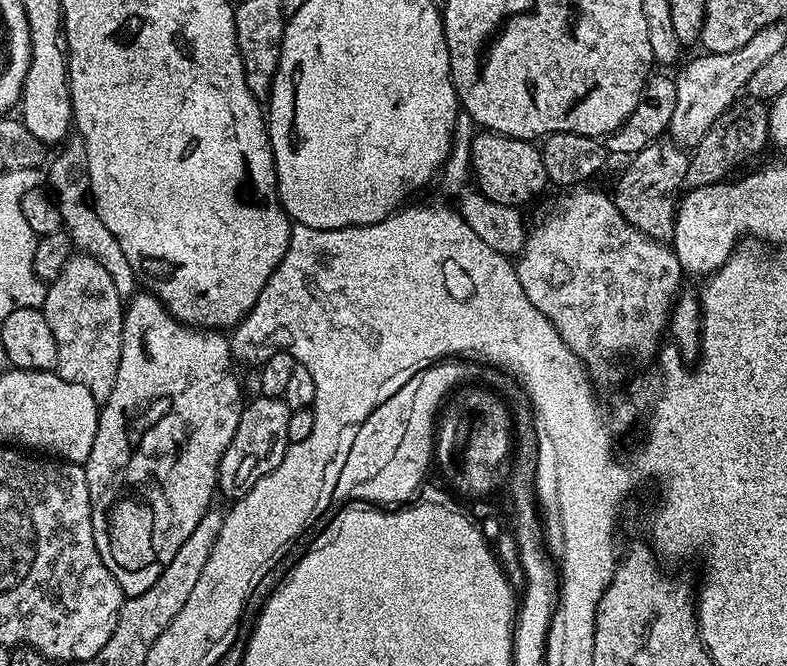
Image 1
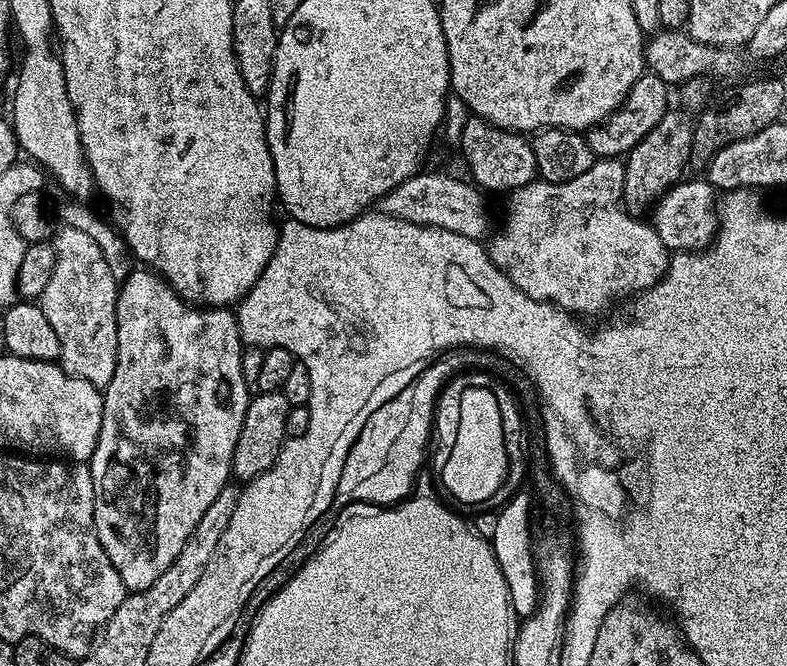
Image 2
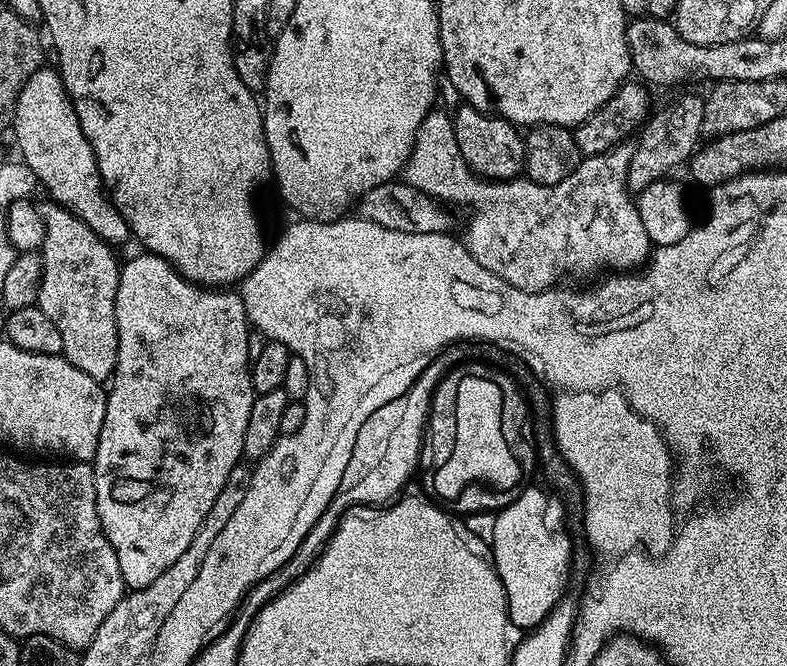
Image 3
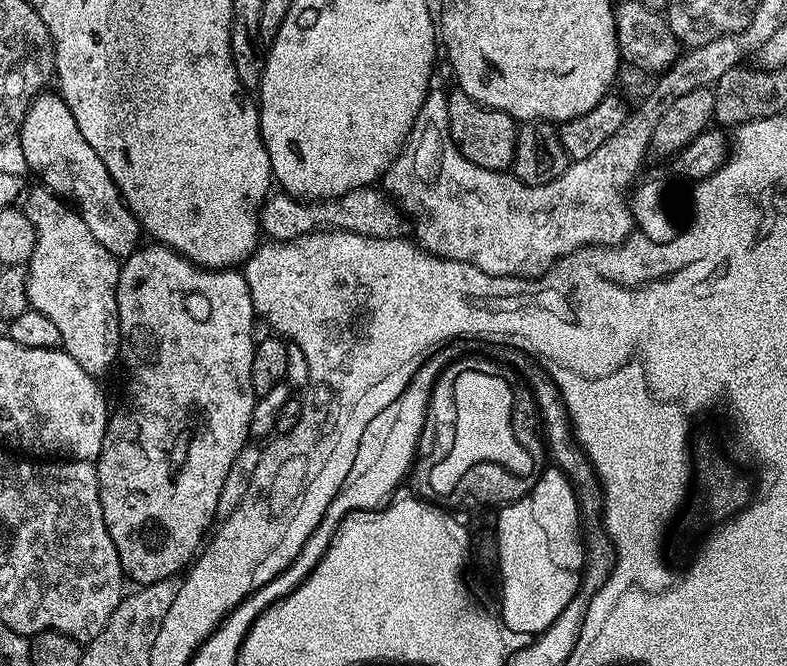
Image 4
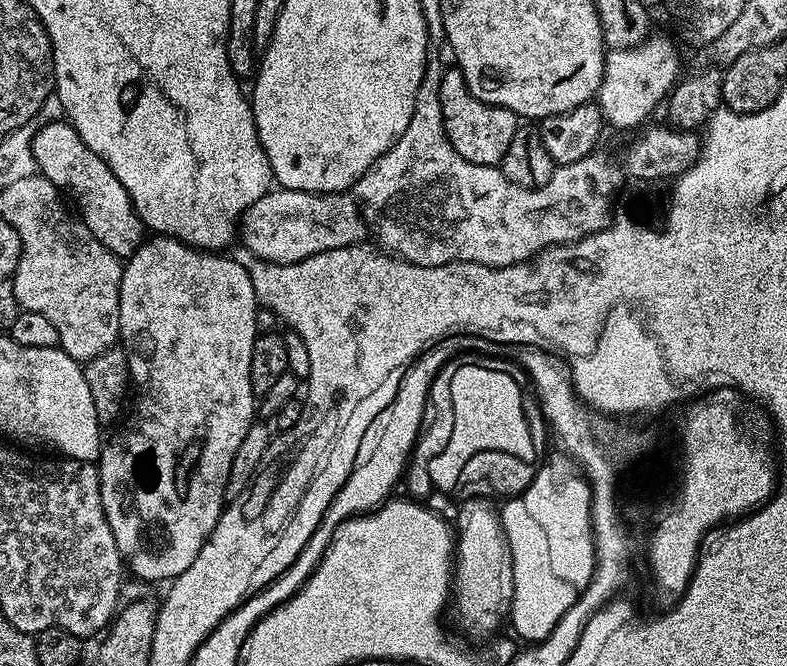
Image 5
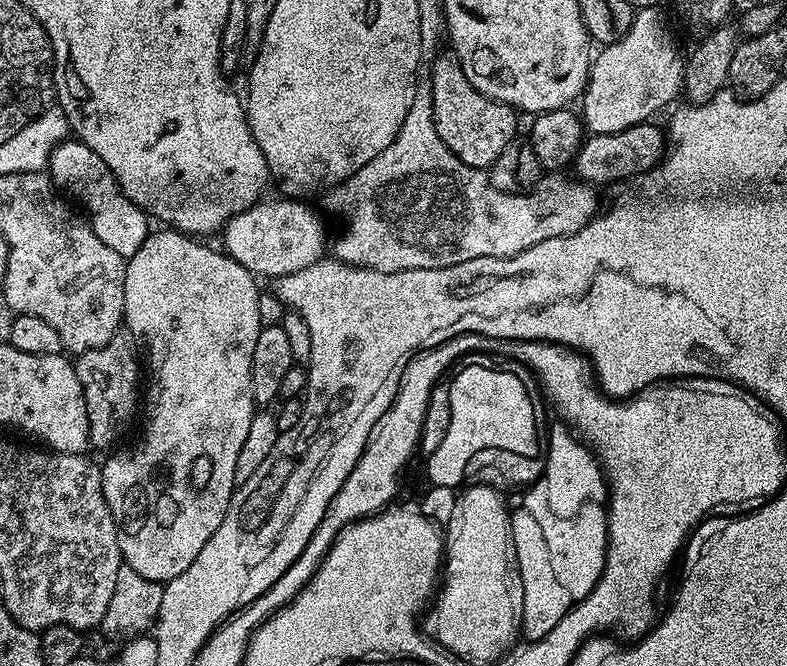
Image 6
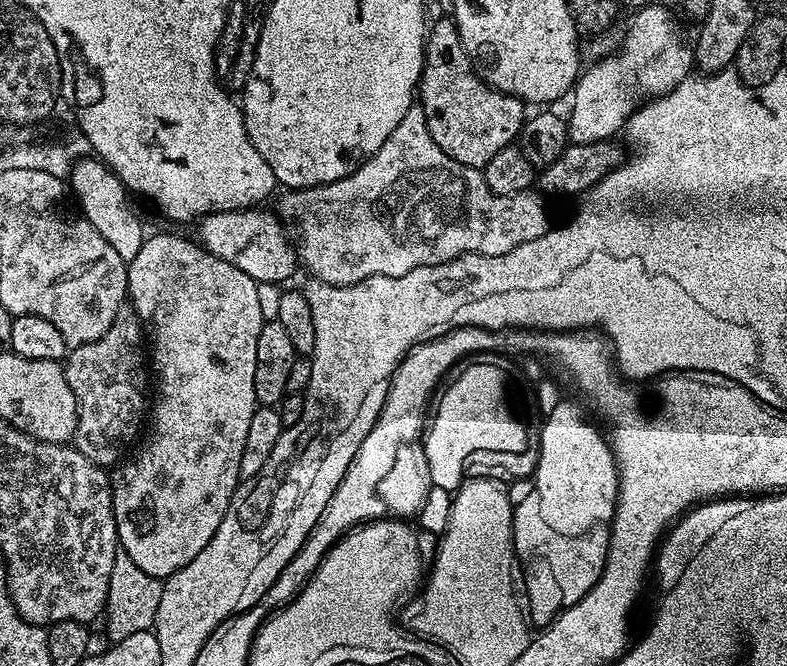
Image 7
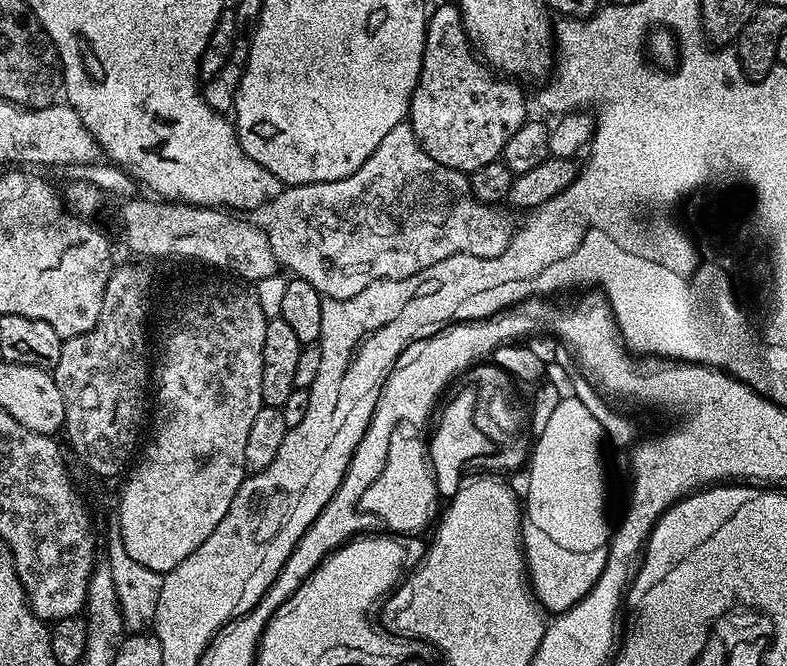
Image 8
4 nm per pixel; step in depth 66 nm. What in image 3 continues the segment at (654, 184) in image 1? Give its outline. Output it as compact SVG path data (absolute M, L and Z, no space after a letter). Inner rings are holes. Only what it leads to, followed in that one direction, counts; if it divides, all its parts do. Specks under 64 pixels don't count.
M698 95L680 96L677 100L669 102L665 108L657 107L649 115L644 127L635 141L636 150L634 158L630 160L628 171L628 190L638 194L650 186L650 182L658 182L671 177L672 172L680 163L691 161L704 136L702 118L704 117L704 101ZM640 139L640 140L639 140Z

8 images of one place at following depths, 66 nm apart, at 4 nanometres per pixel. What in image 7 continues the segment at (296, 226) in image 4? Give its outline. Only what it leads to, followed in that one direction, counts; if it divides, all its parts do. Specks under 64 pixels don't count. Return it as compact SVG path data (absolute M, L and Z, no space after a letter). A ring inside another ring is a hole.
M263 207L241 208L235 212L213 212L199 221L199 243L210 254L238 266L242 274L250 274L257 284L279 285L288 280L298 269L298 252L288 241L289 229L275 211L263 212Z

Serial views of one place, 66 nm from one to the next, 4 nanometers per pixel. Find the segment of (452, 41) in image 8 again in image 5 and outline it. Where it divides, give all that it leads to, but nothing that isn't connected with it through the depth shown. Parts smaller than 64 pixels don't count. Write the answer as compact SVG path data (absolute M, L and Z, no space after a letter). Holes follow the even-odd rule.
M455 66L449 67L442 74L440 97L442 98L442 122L450 146L454 146L454 150L458 150L458 154L462 154L466 162L499 165L518 127L516 113L474 98L474 94L468 92L463 74Z

